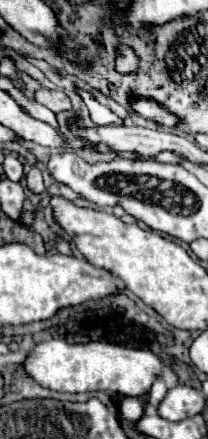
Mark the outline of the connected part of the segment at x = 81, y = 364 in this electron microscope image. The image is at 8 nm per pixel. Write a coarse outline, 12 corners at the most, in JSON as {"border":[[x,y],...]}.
{"border":[[63,337],[38,342],[26,374],[56,392],[142,396],[150,350]]}

